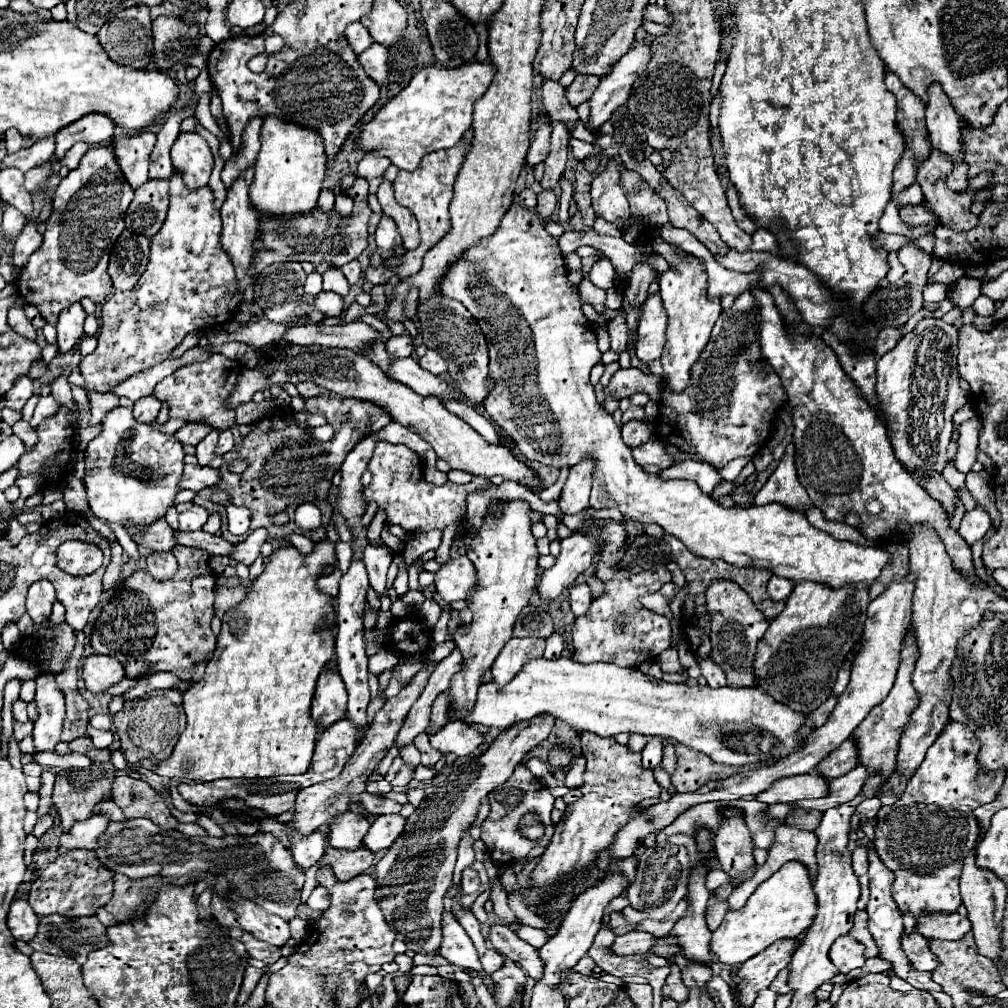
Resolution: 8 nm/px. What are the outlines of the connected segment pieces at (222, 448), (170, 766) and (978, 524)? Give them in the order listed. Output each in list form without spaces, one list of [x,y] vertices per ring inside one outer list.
[[[223,429],[219,435],[219,443],[217,443],[217,455],[225,455],[233,449],[233,433],[231,429]]]
[[[319,541],[313,549],[311,555],[301,555],[293,545],[281,545],[277,551],[273,551],[269,563],[265,565],[263,573],[257,577],[257,581],[251,585],[251,591],[245,595],[245,599],[241,601],[241,605],[237,609],[231,609],[225,613],[223,617],[223,627],[221,627],[221,635],[217,639],[217,649],[213,653],[213,659],[207,663],[205,675],[201,681],[191,683],[191,687],[183,693],[183,707],[185,707],[185,715],[187,715],[187,727],[181,733],[171,757],[167,761],[163,761],[161,765],[157,765],[157,773],[165,775],[169,779],[179,779],[179,781],[215,781],[215,779],[271,779],[271,777],[283,777],[283,775],[301,775],[309,771],[311,765],[311,757],[313,757],[313,747],[315,747],[315,739],[317,739],[317,729],[315,723],[309,717],[309,707],[311,707],[311,699],[313,699],[313,691],[315,691],[315,683],[319,673],[323,671],[323,667],[333,659],[333,649],[335,649],[335,635],[333,629],[325,631],[317,631],[317,625],[323,625],[323,619],[329,617],[329,621],[335,621],[335,609],[331,603],[329,595],[323,595],[317,591],[315,587],[315,579],[321,575],[321,569],[325,565],[333,565],[335,559],[335,551],[333,551],[333,543],[331,541]]]
[[[975,507],[973,511],[965,513],[961,527],[959,527],[959,533],[969,545],[973,545],[977,539],[981,539],[987,533],[989,527],[991,527],[989,515],[981,507]]]

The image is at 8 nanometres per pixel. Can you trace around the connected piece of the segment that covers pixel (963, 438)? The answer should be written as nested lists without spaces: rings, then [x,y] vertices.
[[[973,417],[959,427],[959,451],[955,457],[955,467],[963,473],[971,471],[971,465],[977,461],[977,443],[979,443],[979,431],[981,431],[981,421],[979,417]]]

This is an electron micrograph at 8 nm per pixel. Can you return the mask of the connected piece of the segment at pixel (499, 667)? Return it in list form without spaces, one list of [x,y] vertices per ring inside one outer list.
[[[509,639],[491,667],[493,681],[499,687],[507,685],[509,679],[513,679],[523,665],[527,665],[531,659],[543,657],[543,651],[545,639]]]

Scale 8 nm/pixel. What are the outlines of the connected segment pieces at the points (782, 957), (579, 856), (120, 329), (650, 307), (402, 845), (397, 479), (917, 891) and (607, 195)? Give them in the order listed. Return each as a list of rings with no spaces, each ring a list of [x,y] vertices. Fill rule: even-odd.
[[[783,939],[783,941],[775,943],[775,947],[761,951],[759,955],[755,955],[755,959],[745,961],[739,967],[739,977],[741,977],[739,1001],[741,1001],[741,1005],[751,1007],[757,993],[767,989],[781,969],[789,967],[797,945],[799,945],[799,939]]]
[[[587,731],[579,737],[581,737],[583,757],[587,759],[587,769],[583,775],[585,783],[583,787],[579,787],[583,799],[567,805],[561,823],[555,827],[555,835],[551,843],[547,845],[545,853],[539,857],[535,869],[531,871],[533,891],[547,895],[549,889],[553,889],[549,899],[545,899],[541,905],[535,905],[535,911],[541,913],[543,919],[547,921],[545,933],[549,937],[555,935],[555,931],[559,931],[559,923],[563,923],[563,915],[567,915],[573,899],[579,893],[583,893],[587,887],[599,883],[609,871],[621,873],[623,877],[627,877],[629,883],[635,881],[637,855],[631,855],[627,859],[611,859],[607,863],[607,869],[599,869],[597,859],[601,851],[611,847],[617,831],[625,827],[627,821],[647,813],[647,809],[641,807],[643,799],[659,797],[663,791],[661,785],[655,781],[653,771],[641,767],[639,753],[631,753],[625,745],[619,745],[615,739],[603,739]],[[549,909],[555,911],[555,917],[547,915]]]
[[[177,171],[169,183],[167,219],[151,239],[147,269],[133,289],[117,291],[101,305],[99,345],[79,363],[87,391],[107,393],[129,375],[165,361],[189,331],[223,327],[241,303],[241,295],[231,295],[235,291],[235,271],[219,245],[221,217],[213,203],[213,191],[209,187],[191,191]]]
[[[653,295],[645,301],[645,309],[643,309],[643,317],[639,321],[639,329],[637,329],[637,357],[649,365],[651,361],[661,357],[663,351],[663,343],[665,343],[665,323],[667,323],[667,315],[665,309],[661,305],[661,297]]]
[[[537,715],[535,719],[513,723],[509,729],[497,735],[483,755],[461,757],[453,765],[443,767],[433,783],[425,789],[421,805],[407,819],[403,835],[377,861],[377,903],[397,939],[403,939],[413,953],[439,953],[443,899],[453,883],[451,879],[459,841],[477,819],[483,797],[505,783],[523,757],[543,739],[547,739],[553,723],[553,715]]]
[[[387,441],[377,443],[367,469],[373,473],[373,481],[369,487],[363,489],[363,501],[367,505],[377,503],[377,507],[381,507],[387,515],[385,523],[399,525],[413,535],[421,535],[433,529],[443,531],[449,525],[455,525],[459,529],[465,523],[467,515],[467,495],[479,489],[493,487],[493,483],[485,477],[473,477],[473,481],[469,481],[467,485],[455,485],[451,481],[443,485],[427,483],[423,477],[423,463],[417,453],[411,451],[407,445],[395,445]]]
[[[949,721],[939,739],[929,747],[921,767],[909,779],[903,795],[893,807],[881,807],[875,827],[875,851],[895,873],[891,887],[901,911],[919,915],[921,911],[957,911],[961,905],[959,875],[963,857],[975,847],[979,827],[973,809],[995,799],[1005,773],[985,773],[977,763],[979,739],[963,725]],[[911,805],[933,805],[949,813],[907,813]]]
[[[613,157],[607,161],[605,171],[593,177],[591,199],[593,199],[595,213],[615,223],[617,227],[623,227],[631,217],[629,201],[621,189],[619,163]]]

